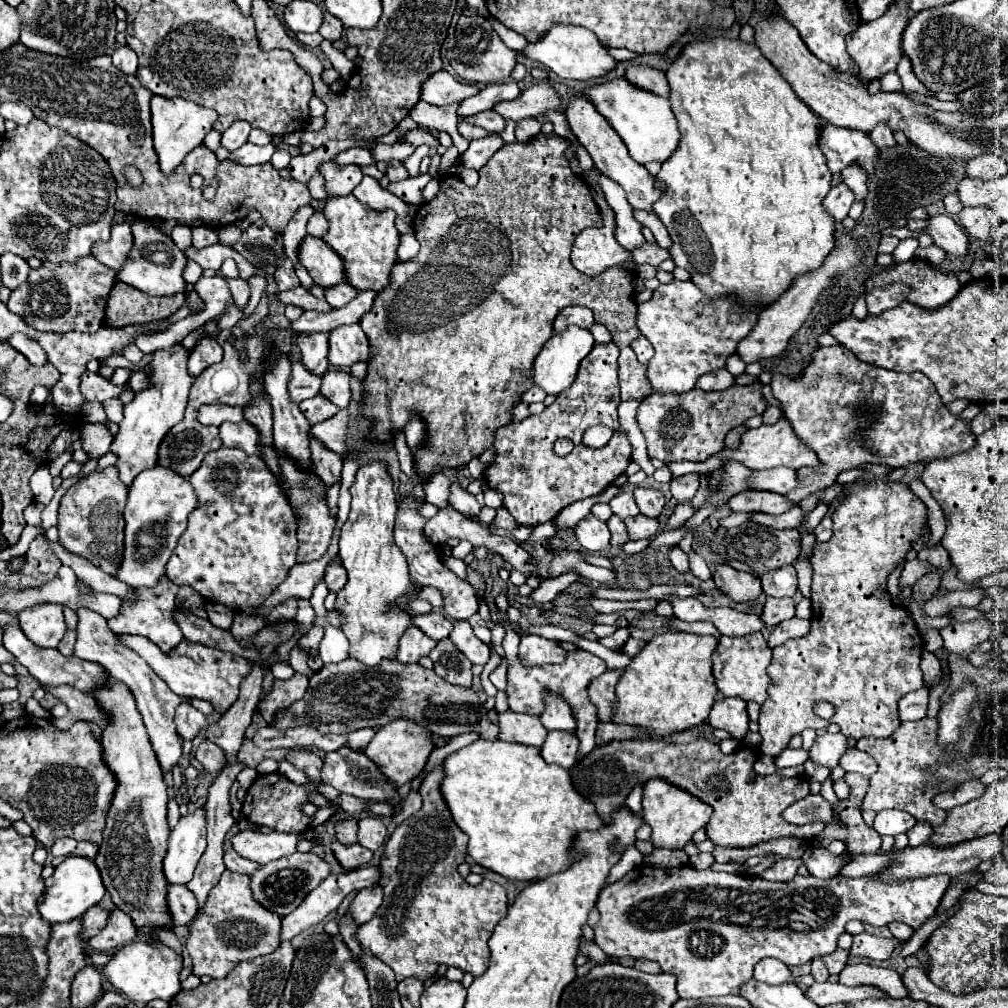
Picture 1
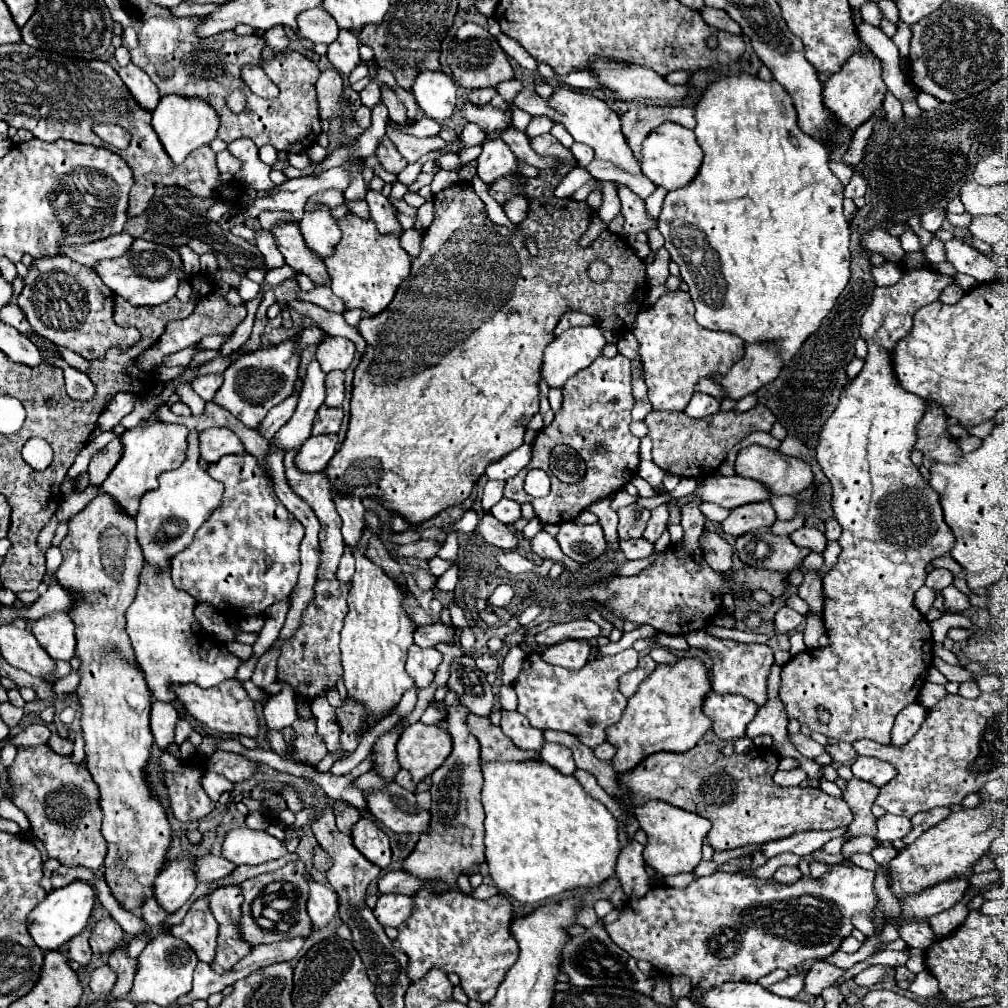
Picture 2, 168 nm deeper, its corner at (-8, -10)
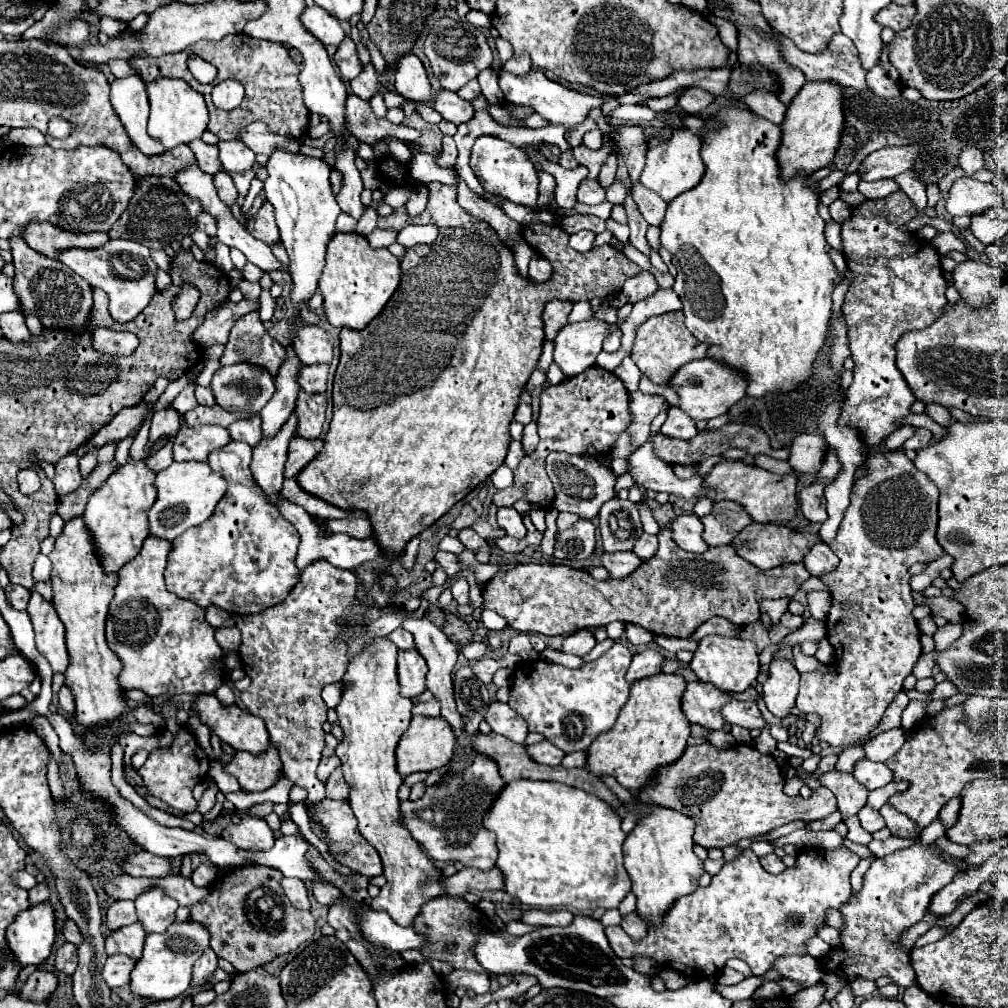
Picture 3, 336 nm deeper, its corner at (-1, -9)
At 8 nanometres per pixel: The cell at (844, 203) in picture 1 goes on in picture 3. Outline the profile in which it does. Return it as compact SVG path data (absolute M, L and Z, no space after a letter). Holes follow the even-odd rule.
M882 147L864 159L856 173L862 181L896 177L912 167L916 153L916 147Z

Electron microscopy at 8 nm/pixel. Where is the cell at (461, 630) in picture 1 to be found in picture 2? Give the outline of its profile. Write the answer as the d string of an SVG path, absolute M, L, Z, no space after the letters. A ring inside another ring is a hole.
M483 654L483 656L479 656L475 662L477 662L477 668L479 668L481 672L485 672L485 674L499 670L499 662L497 662L497 658L491 656L491 654Z

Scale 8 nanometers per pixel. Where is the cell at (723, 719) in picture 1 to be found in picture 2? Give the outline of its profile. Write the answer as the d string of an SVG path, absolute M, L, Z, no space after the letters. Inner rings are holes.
M707 692L703 700L703 714L713 722L711 730L731 742L745 736L745 726L755 718L757 706L737 694L719 696L717 692Z

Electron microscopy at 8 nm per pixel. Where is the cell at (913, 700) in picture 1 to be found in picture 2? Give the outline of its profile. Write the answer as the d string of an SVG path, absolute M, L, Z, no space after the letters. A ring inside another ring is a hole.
M919 702L903 708L903 712L899 712L899 716L895 718L895 726L891 732L891 746L897 748L905 746L915 736L915 732L925 722L925 718L927 718L927 710Z

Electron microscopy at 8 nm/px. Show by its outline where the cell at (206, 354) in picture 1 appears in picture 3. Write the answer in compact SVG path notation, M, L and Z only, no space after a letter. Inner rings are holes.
M196 385L196 399L200 405L206 405L206 407L212 407L216 401L214 401L214 393L210 387L202 387L202 385Z

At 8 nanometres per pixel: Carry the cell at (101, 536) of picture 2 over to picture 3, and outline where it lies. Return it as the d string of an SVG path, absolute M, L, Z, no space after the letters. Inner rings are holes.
M80 515L64 525L64 531L56 537L56 547L48 557L52 561L52 603L60 621L66 627L66 647L70 655L70 665L64 673L66 687L76 701L76 723L82 729L94 729L102 723L112 723L132 711L118 679L122 671L122 661L108 647L106 641L108 605L114 597L118 573L106 573L98 557L94 537Z

